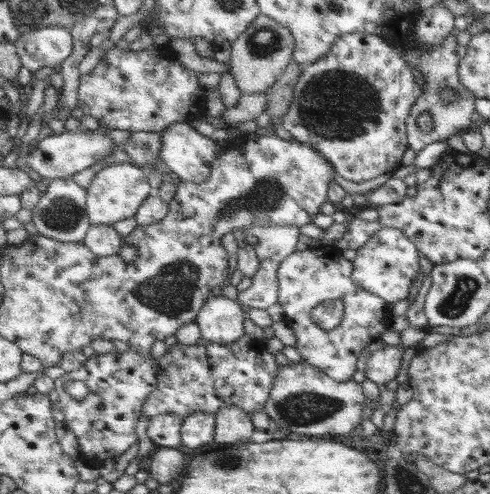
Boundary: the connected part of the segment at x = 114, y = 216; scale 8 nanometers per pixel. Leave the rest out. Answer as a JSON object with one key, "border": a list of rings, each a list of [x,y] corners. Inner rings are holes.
{"border":[[[121,163],[100,171],[89,190],[88,212],[93,224],[116,224],[121,220],[135,217],[145,200],[156,189],[152,188],[148,172],[134,163]]]}

